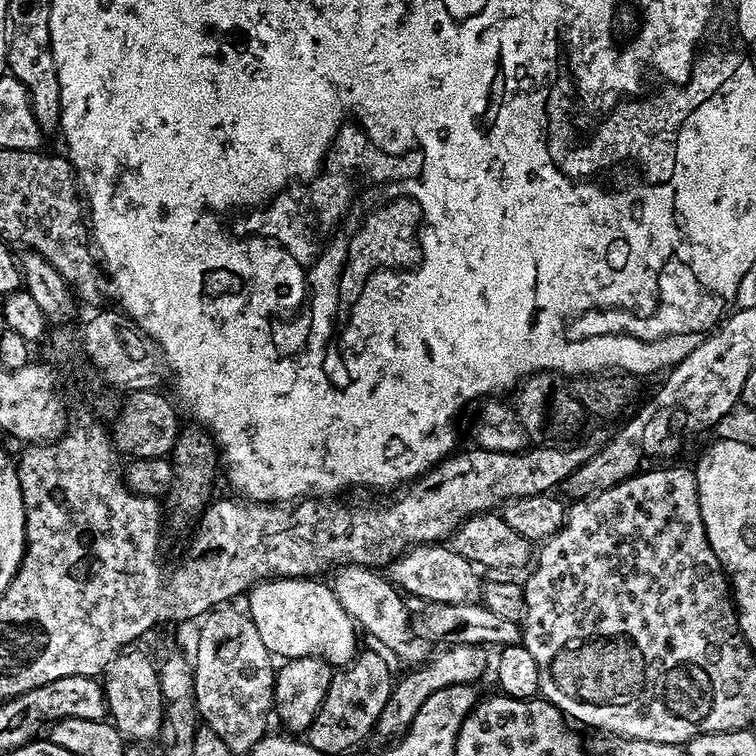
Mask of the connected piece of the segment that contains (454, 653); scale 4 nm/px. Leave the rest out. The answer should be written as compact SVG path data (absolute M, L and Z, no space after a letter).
M457 644L444 648L445 652L438 651L427 662L408 670L404 677L397 679L392 685L392 693L386 702L386 710L382 710L380 721L374 729L375 735L381 736L384 742L396 742L408 733L408 727L414 722L418 710L434 694L443 688L450 688L455 684L471 684L479 681L484 672L483 647Z

